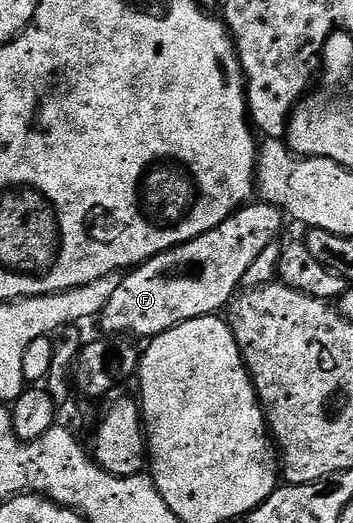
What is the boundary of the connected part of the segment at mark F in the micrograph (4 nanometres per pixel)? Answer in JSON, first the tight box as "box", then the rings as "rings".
{"box":[99,201,287,337],"rings":[[[253,201],[244,207],[240,207],[231,217],[227,217],[227,221],[223,221],[223,225],[219,225],[215,229],[211,229],[207,233],[203,233],[203,237],[195,237],[195,241],[187,241],[183,245],[179,245],[170,251],[164,251],[161,255],[156,255],[154,259],[148,259],[146,263],[142,263],[140,267],[134,267],[122,278],[119,289],[115,289],[115,293],[111,293],[111,301],[107,301],[105,310],[99,316],[99,324],[101,323],[102,332],[105,333],[121,333],[117,331],[130,331],[133,335],[145,335],[144,337],[152,337],[154,335],[162,335],[163,332],[169,331],[175,325],[186,323],[192,319],[199,317],[207,317],[208,315],[217,315],[224,312],[228,308],[231,300],[238,294],[239,288],[245,282],[245,274],[247,269],[251,269],[251,264],[255,261],[255,257],[259,257],[259,253],[263,253],[263,249],[274,246],[278,242],[277,234],[281,231],[281,226],[287,223],[286,216],[280,207],[271,205],[264,201]]]}

